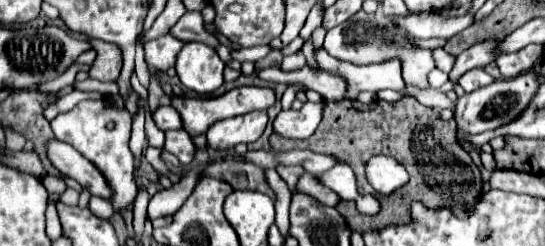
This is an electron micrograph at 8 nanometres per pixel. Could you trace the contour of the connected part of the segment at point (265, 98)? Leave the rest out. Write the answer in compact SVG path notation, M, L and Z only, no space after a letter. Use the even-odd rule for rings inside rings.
M163 83L162 89L172 100L172 106L178 110L178 114L182 116L182 124L184 130L196 138L204 132L208 132L208 128L218 122L218 120L226 120L228 116L240 116L240 114L248 114L254 110L266 110L268 106L274 104L274 92L270 88L258 88L258 86L242 86L242 88L234 88L228 90L222 96L214 96L214 98L180 98L172 92L172 86L169 83Z

